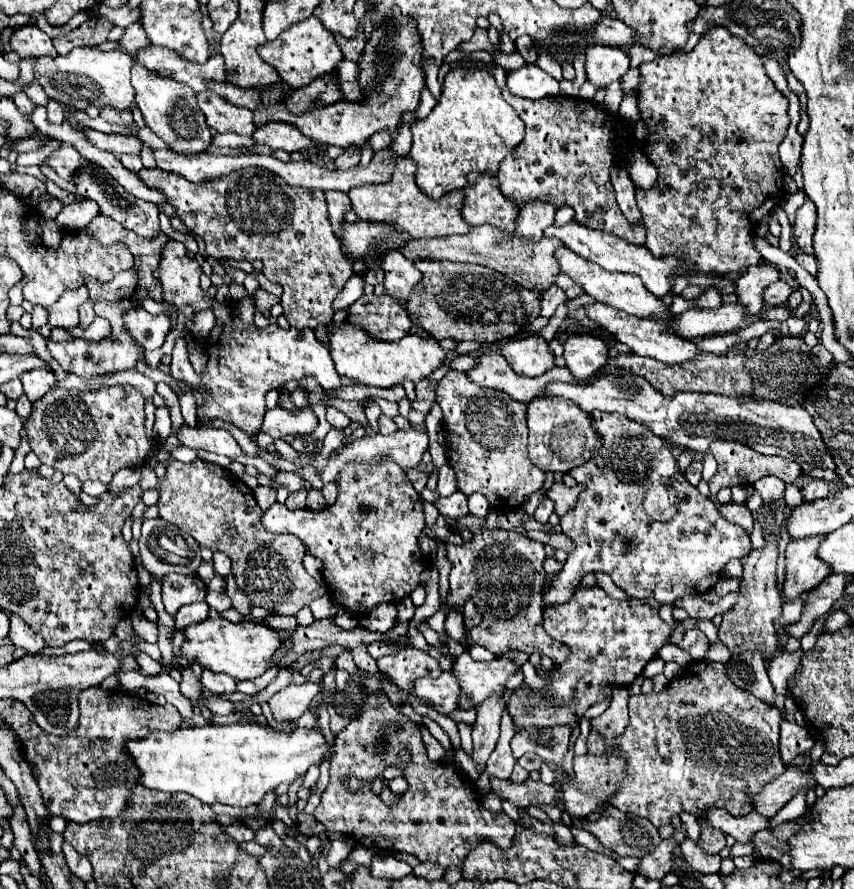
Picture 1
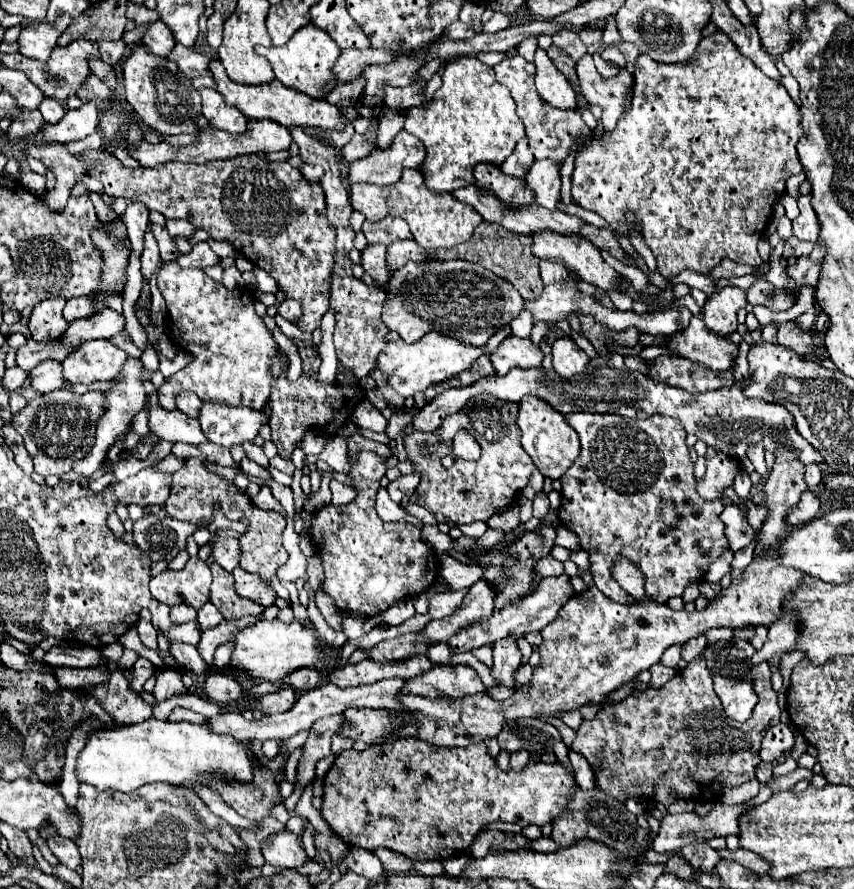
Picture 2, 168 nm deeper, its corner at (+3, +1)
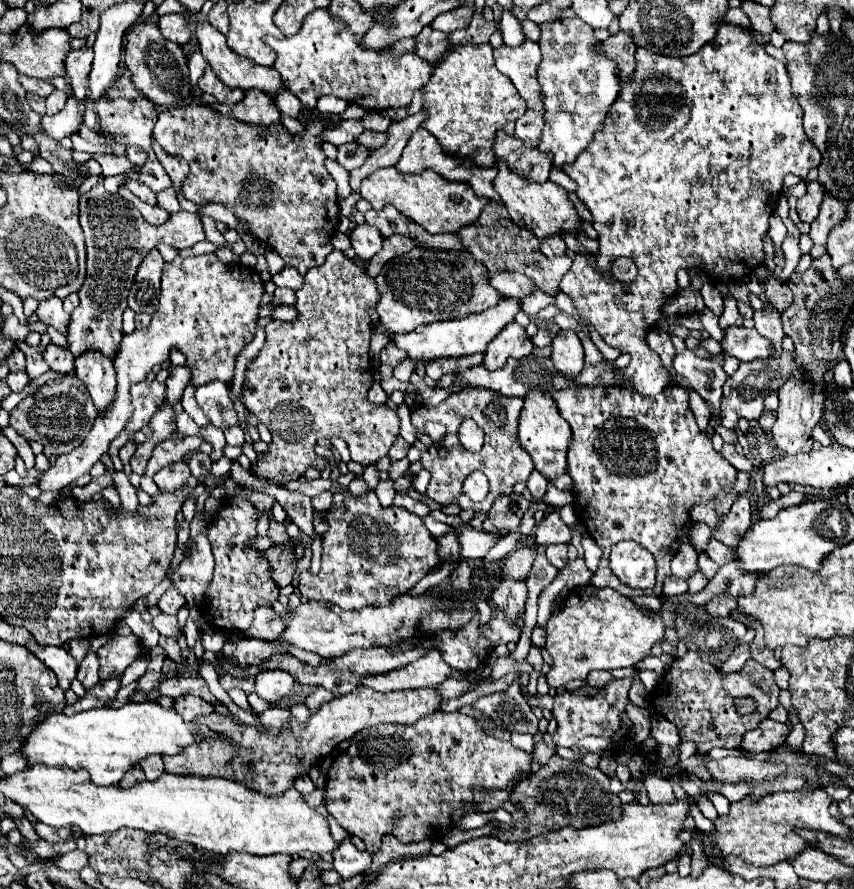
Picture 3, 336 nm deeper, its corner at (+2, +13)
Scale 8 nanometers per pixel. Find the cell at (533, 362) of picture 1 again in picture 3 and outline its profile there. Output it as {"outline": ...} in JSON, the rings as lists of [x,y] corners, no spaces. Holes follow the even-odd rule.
{"outline":[[[517,322],[507,324],[507,328],[503,328],[499,332],[499,336],[495,336],[495,340],[489,344],[487,352],[485,352],[485,360],[483,366],[489,370],[495,368],[503,368],[503,364],[509,358],[525,358],[529,356],[533,350],[533,342],[531,338],[525,334],[525,328],[519,326]]]}

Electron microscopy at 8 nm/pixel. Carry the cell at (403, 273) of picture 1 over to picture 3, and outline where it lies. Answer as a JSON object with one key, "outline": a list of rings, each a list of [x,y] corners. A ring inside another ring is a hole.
{"outline":[[[363,224],[363,226],[355,226],[349,234],[351,238],[351,246],[357,252],[357,256],[361,260],[371,260],[383,246],[383,236],[375,226]]]}

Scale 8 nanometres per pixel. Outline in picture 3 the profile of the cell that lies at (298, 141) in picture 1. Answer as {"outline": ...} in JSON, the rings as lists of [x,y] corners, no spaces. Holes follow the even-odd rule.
{"outline":[[[249,88],[245,92],[245,98],[239,104],[213,104],[217,112],[235,116],[237,120],[259,124],[259,126],[271,126],[279,122],[279,108],[275,108],[275,102],[255,88]]]}

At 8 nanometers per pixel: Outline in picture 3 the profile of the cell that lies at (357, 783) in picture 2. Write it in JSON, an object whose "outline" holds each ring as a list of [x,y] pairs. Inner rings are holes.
{"outline":[[[433,712],[431,716],[423,716],[419,718],[415,724],[377,724],[377,726],[371,726],[371,728],[363,728],[361,732],[357,732],[349,744],[349,748],[339,754],[327,774],[327,786],[325,786],[325,806],[327,806],[327,812],[353,836],[361,838],[367,846],[367,852],[369,854],[377,854],[379,848],[381,848],[381,838],[385,834],[393,834],[395,838],[399,838],[401,842],[409,844],[409,842],[419,842],[419,840],[425,840],[425,838],[431,838],[431,840],[441,840],[449,828],[451,828],[451,810],[455,808],[463,808],[463,810],[469,810],[473,808],[473,792],[477,790],[487,790],[487,788],[505,788],[507,784],[519,784],[523,778],[517,776],[519,770],[527,772],[531,768],[531,754],[523,752],[523,750],[517,750],[513,748],[511,742],[503,742],[503,740],[497,740],[489,734],[485,734],[481,730],[481,726],[471,718],[471,716],[463,716],[459,712],[451,712],[451,714],[445,714],[445,712]],[[393,812],[401,812],[401,820],[393,820]]]}

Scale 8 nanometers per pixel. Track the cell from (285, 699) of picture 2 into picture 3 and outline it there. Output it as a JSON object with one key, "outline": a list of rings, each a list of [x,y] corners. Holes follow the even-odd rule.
{"outline":[[[267,670],[267,672],[261,672],[257,678],[255,678],[255,692],[275,704],[277,700],[281,700],[285,694],[291,692],[295,680],[291,674],[287,672],[279,672],[279,670]]]}

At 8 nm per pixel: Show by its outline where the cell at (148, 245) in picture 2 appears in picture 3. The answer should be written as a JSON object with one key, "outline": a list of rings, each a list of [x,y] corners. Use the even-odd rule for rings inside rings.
{"outline":[[[155,248],[141,262],[133,288],[131,288],[131,296],[129,296],[129,308],[135,314],[141,314],[141,312],[153,314],[157,310],[163,264],[165,264],[165,260],[161,258],[159,250],[155,250]]]}

